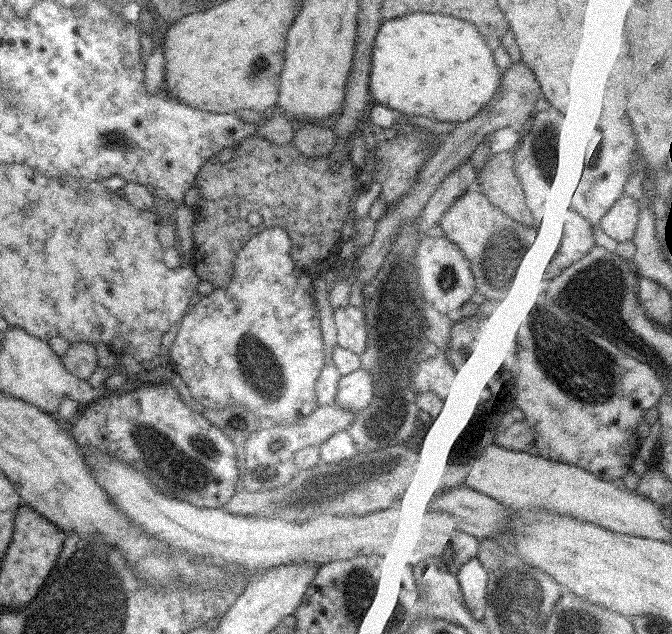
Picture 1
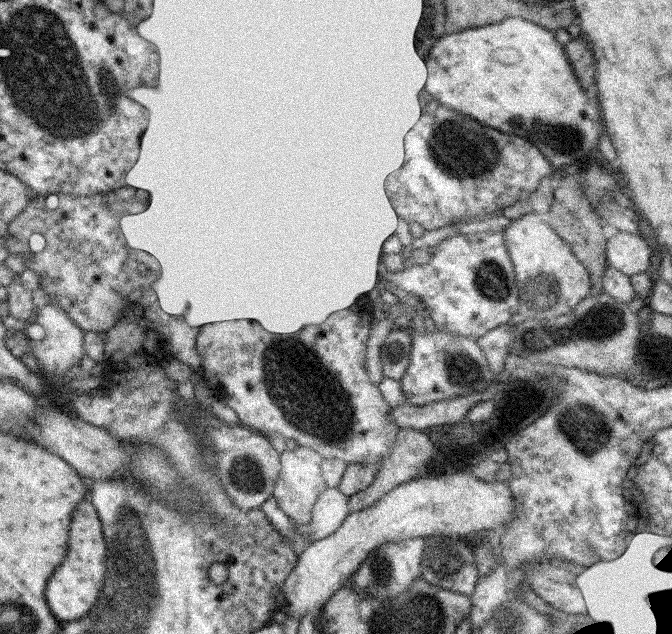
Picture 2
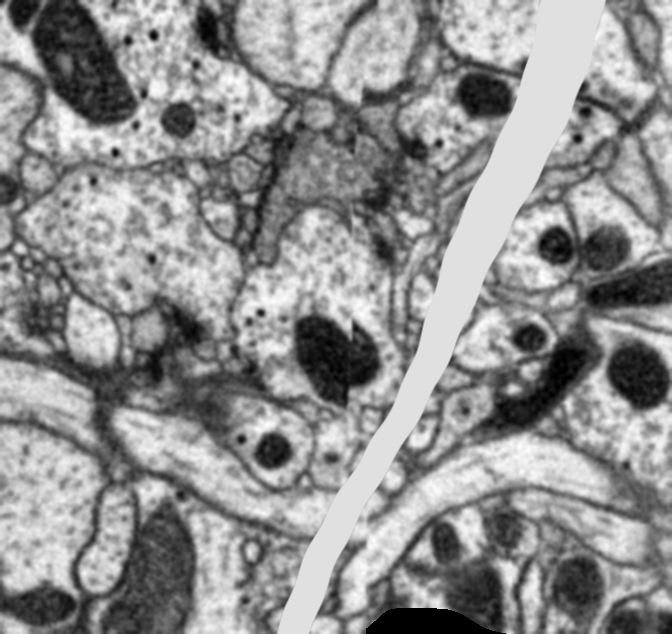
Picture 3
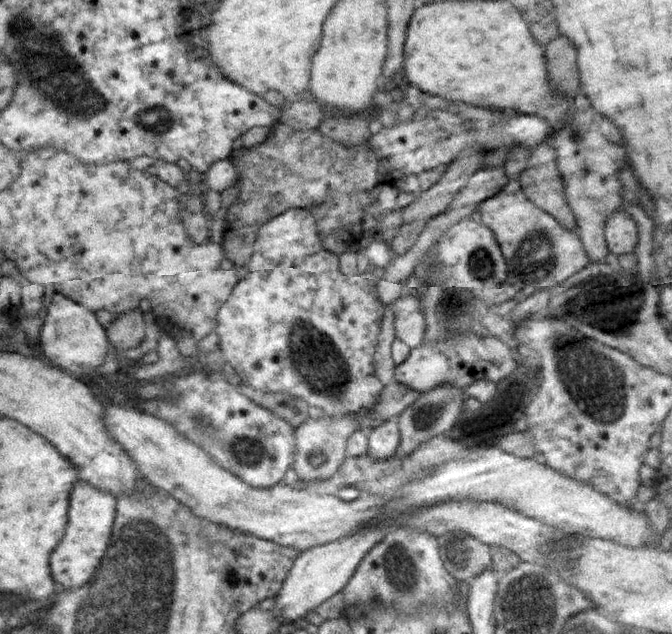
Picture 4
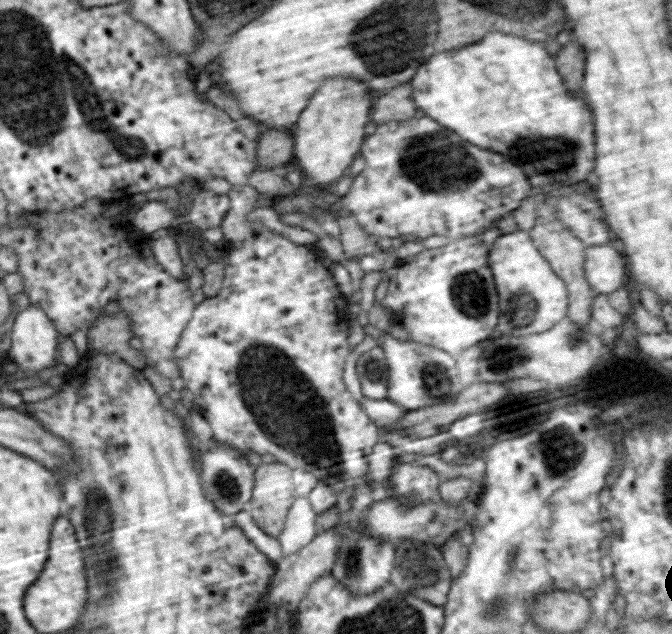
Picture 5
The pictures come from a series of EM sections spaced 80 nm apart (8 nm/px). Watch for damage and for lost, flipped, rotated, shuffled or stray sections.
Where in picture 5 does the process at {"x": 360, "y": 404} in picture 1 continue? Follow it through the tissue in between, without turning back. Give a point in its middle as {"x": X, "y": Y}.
{"x": 420, "y": 377}

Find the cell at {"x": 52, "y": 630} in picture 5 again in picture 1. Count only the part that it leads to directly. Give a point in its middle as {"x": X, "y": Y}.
{"x": 38, "y": 544}

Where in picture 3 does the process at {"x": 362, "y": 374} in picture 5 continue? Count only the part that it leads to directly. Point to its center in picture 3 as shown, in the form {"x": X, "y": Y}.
{"x": 424, "y": 297}

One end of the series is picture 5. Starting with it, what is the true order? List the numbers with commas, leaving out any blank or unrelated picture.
5, 2, 3, 4, 1

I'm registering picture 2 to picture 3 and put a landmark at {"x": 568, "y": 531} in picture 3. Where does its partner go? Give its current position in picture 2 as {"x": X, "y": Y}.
{"x": 508, "y": 573}

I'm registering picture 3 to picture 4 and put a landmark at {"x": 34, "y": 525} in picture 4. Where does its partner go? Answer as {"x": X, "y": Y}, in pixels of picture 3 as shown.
{"x": 58, "y": 531}

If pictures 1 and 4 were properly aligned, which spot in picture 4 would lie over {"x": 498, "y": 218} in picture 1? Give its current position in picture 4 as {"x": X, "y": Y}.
{"x": 532, "y": 206}

